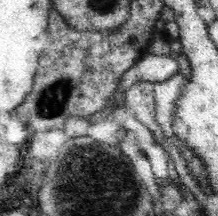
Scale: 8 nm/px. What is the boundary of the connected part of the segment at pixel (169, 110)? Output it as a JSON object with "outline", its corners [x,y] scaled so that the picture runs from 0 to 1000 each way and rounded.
{"outline":[[[830,329],[748,384],[711,384],[711,569],[766,644],[803,634],[803,468],[839,440],[849,403],[858,356]]]}

